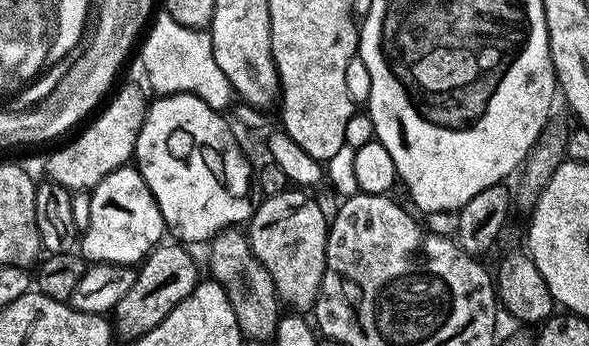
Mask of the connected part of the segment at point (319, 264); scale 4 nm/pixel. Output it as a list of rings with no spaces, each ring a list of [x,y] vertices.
[[[286,190],[266,196],[247,224],[249,244],[275,282],[278,293],[297,308],[312,309],[325,273],[325,243],[330,221],[305,190]]]

